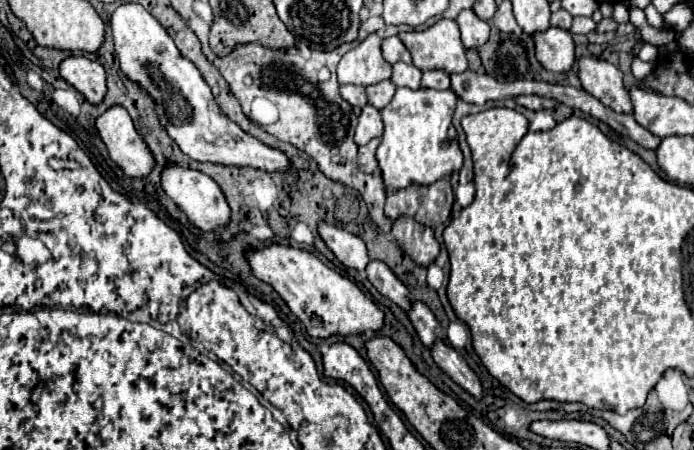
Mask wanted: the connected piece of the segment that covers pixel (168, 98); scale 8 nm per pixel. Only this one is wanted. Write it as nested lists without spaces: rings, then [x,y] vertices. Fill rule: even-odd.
[[[124,3],[120,5],[112,19],[110,19],[110,27],[112,27],[112,35],[114,35],[114,45],[116,45],[116,53],[120,59],[120,69],[122,73],[138,83],[156,103],[156,115],[160,119],[160,125],[168,131],[168,135],[174,139],[174,143],[194,161],[210,161],[216,165],[234,165],[234,167],[254,167],[254,169],[262,169],[268,173],[286,173],[292,169],[292,161],[288,159],[288,155],[280,149],[274,149],[262,141],[258,141],[256,137],[252,137],[250,133],[246,133],[242,127],[238,127],[232,119],[228,119],[220,107],[214,101],[214,95],[208,87],[208,83],[204,81],[202,73],[198,71],[198,67],[186,59],[184,55],[180,55],[176,43],[172,41],[172,37],[166,33],[166,29],[138,3]]]

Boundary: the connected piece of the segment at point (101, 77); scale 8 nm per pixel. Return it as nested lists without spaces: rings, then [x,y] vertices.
[[[68,57],[60,65],[60,75],[92,105],[102,103],[108,93],[104,67],[88,57]]]

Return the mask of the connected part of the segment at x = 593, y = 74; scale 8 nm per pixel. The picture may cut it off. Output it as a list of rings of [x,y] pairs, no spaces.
[[[580,57],[578,79],[582,89],[602,101],[616,113],[632,113],[630,95],[622,83],[622,71],[610,61],[598,57]]]

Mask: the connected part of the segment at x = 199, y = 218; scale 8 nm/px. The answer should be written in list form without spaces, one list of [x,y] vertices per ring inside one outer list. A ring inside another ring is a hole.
[[[170,165],[162,171],[162,189],[186,213],[190,223],[200,231],[216,231],[230,223],[230,207],[224,199],[222,189],[212,177],[194,169],[182,169],[178,165]]]

